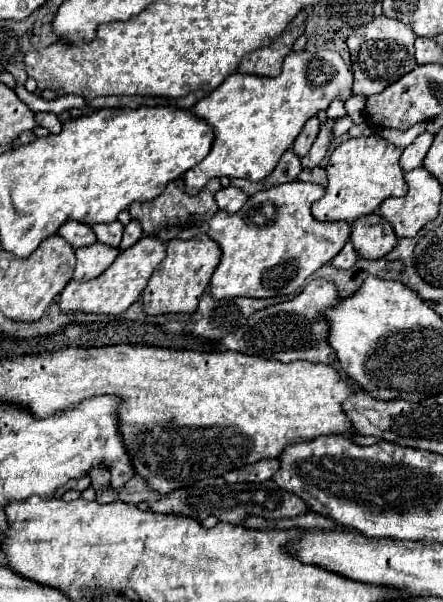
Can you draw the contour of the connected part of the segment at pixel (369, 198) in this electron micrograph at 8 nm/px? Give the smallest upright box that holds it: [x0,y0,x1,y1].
[311,135,407,223]

